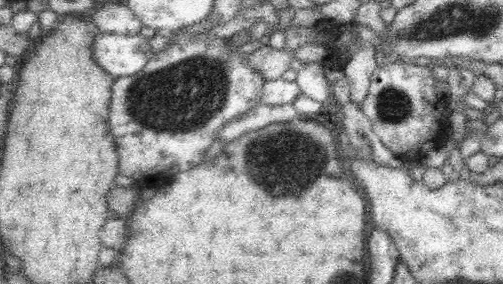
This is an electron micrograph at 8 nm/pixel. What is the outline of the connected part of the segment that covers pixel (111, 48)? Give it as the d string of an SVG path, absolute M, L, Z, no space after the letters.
M101 33L94 36L92 57L115 80L143 70L152 55L148 39L140 33L132 36Z

